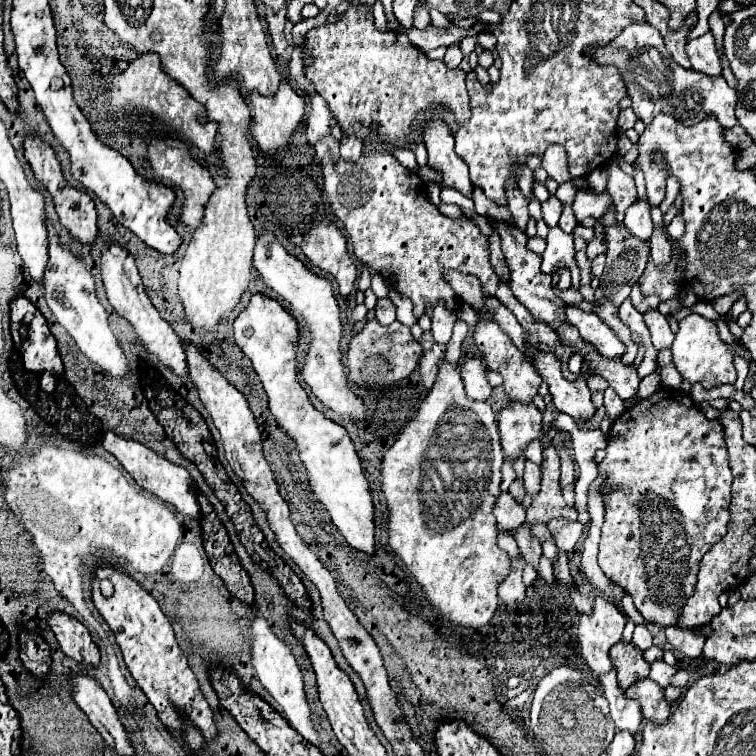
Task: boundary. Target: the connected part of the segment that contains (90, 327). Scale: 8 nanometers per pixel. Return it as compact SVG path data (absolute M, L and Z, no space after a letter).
M46 218L48 228L48 264L44 270L44 298L48 308L52 310L58 324L64 326L64 330L74 338L78 348L102 370L106 370L110 376L126 376L128 374L128 362L124 352L120 350L116 336L112 334L108 326L108 314L98 302L94 294L94 278L80 256L66 250L60 242L60 236L56 234L52 222Z

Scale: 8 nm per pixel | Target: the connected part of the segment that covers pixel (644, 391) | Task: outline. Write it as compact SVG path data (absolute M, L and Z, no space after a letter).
M654 372L654 374L650 374L650 376L646 376L642 382L640 382L640 390L638 390L638 394L632 398L632 400L642 400L642 398L648 398L650 396L650 392L652 390L658 390L662 384L660 384L660 374L658 372Z

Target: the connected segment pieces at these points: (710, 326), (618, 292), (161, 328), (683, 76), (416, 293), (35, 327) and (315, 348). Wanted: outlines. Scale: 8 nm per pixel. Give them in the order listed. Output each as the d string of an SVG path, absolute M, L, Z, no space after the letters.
M688 314L680 322L680 330L676 334L676 340L672 344L672 358L682 374L684 380L690 384L700 382L706 390L720 386L720 384L734 384L736 382L736 370L734 370L734 354L726 348L726 344L720 340L718 326L712 320L702 318L700 314Z
M616 216L616 224L606 226L608 252L606 252L606 268L604 268L602 276L600 276L600 290L616 306L620 306L630 296L632 286L638 282L638 278L644 272L644 266L646 266L646 262L650 258L650 246L648 246L648 242L636 240L636 236L632 236L624 228L624 222L622 220L624 220L624 216Z
M108 240L106 246L102 248L102 256L100 256L100 274L102 274L102 282L104 282L104 288L106 288L108 302L112 304L112 308L122 318L126 318L134 326L134 330L136 330L138 338L142 340L142 344L146 346L146 350L150 354L158 356L160 362L170 366L178 376L188 376L186 356L184 356L184 350L182 350L184 348L182 340L174 332L172 324L168 324L158 314L158 310L152 306L152 302L148 300L148 296L144 292L144 286L142 286L142 280L140 280L140 274L136 270L136 264L134 264L134 258L130 256L130 252L124 250L118 242Z
M648 22L632 24L616 38L616 42L612 40L612 44L592 50L598 64L618 66L620 76L628 88L628 96L634 102L634 112L644 124L650 124L654 116L664 112L676 116L682 124L696 124L696 120L704 120L704 116L716 116L722 128L732 128L738 124L734 116L736 90L730 88L722 76L712 78L700 72L688 72L678 66L668 54L660 32Z
M362 154L356 162L324 156L322 176L324 192L328 194L336 218L350 236L354 256L382 274L388 288L408 296L414 304L416 318L424 314L428 302L436 306L440 298L446 300L446 308L458 308L456 294L442 278L442 270L446 268L474 274L488 294L496 292L498 276L488 260L488 238L472 220L452 220L440 214L438 208L428 202L428 190L420 176L404 168L392 154Z
M18 296L10 304L10 334L12 334L12 340L14 340L16 350L20 352L22 360L24 360L26 370L42 374L40 388L46 394L52 394L52 390L56 390L56 382L58 382L58 376L56 374L62 374L62 360L58 356L56 340L52 338L52 334L48 330L46 318L40 314L40 310L26 296Z
M264 232L254 248L254 268L262 276L262 280L278 294L282 296L292 310L302 314L302 318L308 324L308 330L312 334L312 344L306 354L306 362L302 368L302 378L310 386L312 394L330 410L336 414L348 418L348 420L366 420L366 404L364 400L354 394L348 386L342 354L340 354L340 340L342 340L342 320L340 320L340 308L332 292L332 284L316 274L312 274L300 260L296 260L292 254L288 254L282 244L268 232Z

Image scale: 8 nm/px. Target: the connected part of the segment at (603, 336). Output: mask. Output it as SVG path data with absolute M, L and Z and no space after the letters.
M568 306L566 316L568 316L568 322L580 332L580 338L586 344L594 346L598 354L602 354L604 358L622 358L626 354L626 344L596 314L582 312L580 308Z

